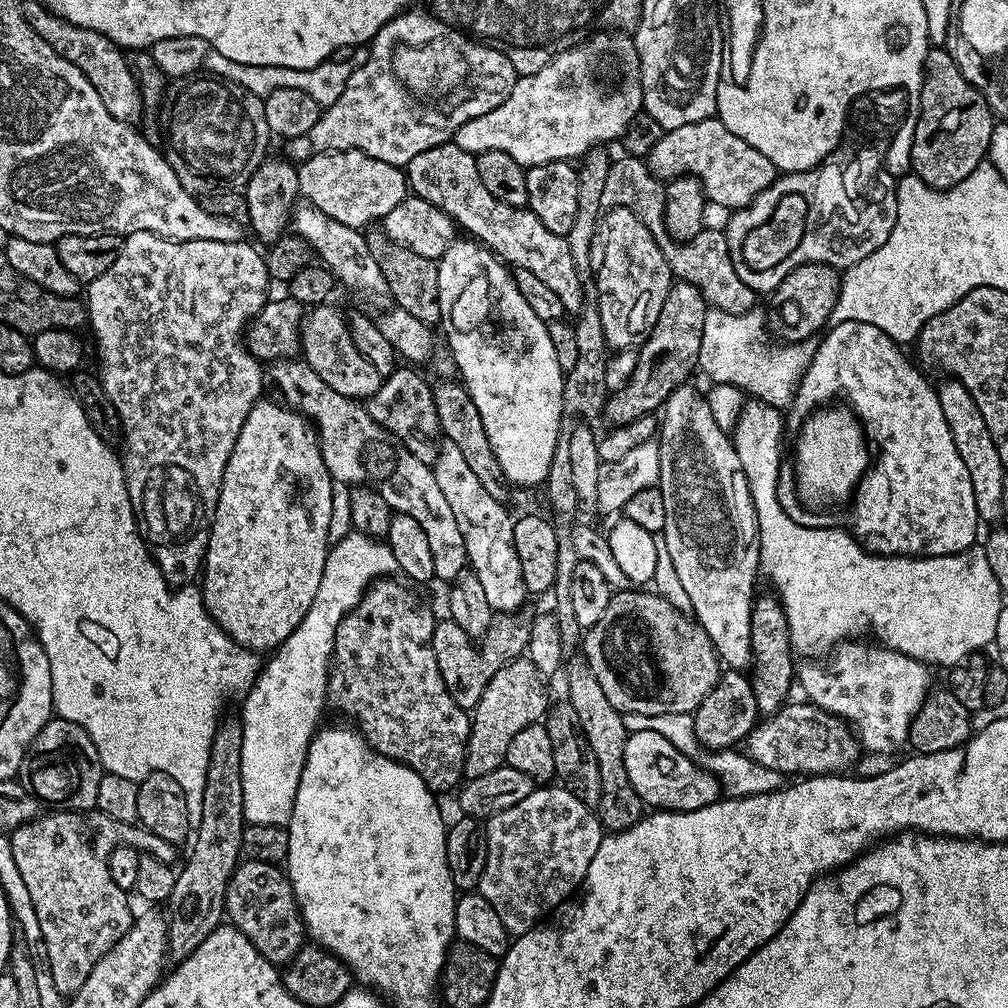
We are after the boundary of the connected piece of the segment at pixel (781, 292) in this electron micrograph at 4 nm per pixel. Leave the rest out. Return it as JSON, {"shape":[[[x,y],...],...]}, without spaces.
{"shape":[[[828,264],[798,266],[786,274],[786,278],[782,278],[782,282],[770,293],[772,313],[767,313],[766,324],[770,332],[772,328],[771,335],[786,344],[813,339],[829,323],[832,306],[836,303],[836,293],[839,291],[840,276]]]}

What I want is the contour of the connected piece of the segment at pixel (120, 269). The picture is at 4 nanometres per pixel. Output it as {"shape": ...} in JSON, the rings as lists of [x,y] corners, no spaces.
{"shape":[[[130,232],[123,237],[124,245],[114,258],[114,266],[106,270],[106,274],[98,274],[98,278],[87,281],[86,307],[88,309],[88,324],[96,335],[96,344],[100,347],[100,369],[98,375],[102,386],[106,390],[106,398],[114,402],[114,410],[118,410],[120,431],[122,433],[122,463],[124,477],[130,494],[132,509],[136,515],[136,522],[145,540],[151,545],[152,557],[162,574],[168,579],[169,585],[188,586],[192,580],[201,575],[204,562],[204,551],[208,549],[208,539],[212,529],[212,519],[216,513],[216,503],[220,487],[224,481],[226,462],[238,442],[238,434],[250,414],[250,410],[261,399],[260,391],[266,384],[266,372],[262,369],[261,361],[257,360],[248,351],[242,333],[253,316],[264,309],[269,299],[268,284],[270,277],[264,257],[248,245],[248,242],[210,242],[209,240],[167,240],[153,232]]]}

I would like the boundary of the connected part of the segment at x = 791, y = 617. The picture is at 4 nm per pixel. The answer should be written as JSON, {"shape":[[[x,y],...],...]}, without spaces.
{"shape":[[[755,398],[747,401],[749,404],[740,412],[740,417],[736,420],[736,432],[731,433],[732,445],[736,447],[738,458],[742,462],[742,470],[748,479],[748,488],[752,492],[752,501],[756,504],[756,517],[760,527],[760,570],[759,575],[764,576],[773,584],[775,595],[786,614],[786,622],[790,630],[792,647],[797,653],[816,652],[819,648],[823,650],[831,649],[833,646],[860,634],[860,631],[869,624],[876,631],[875,639],[883,644],[885,648],[893,648],[896,652],[901,652],[907,656],[912,656],[916,660],[923,660],[929,666],[935,664],[948,664],[955,666],[961,664],[969,656],[979,653],[980,648],[980,570],[982,572],[982,552],[979,547],[967,548],[965,552],[950,554],[949,556],[877,556],[875,552],[860,545],[860,541],[852,535],[851,531],[840,528],[811,528],[808,524],[799,524],[792,516],[784,513],[784,508],[780,505],[780,500],[776,497],[776,484],[772,479],[780,472],[780,443],[784,440],[786,433],[786,420],[781,409],[770,406],[766,402]]]}

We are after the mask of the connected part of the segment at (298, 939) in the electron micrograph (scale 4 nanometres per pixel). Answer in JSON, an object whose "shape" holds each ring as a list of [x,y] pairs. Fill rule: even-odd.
{"shape":[[[249,859],[237,864],[224,895],[224,910],[232,927],[242,930],[271,964],[287,966],[306,943],[304,919],[283,867]]]}

